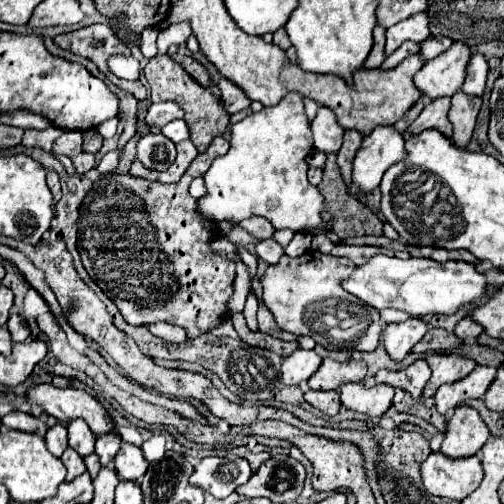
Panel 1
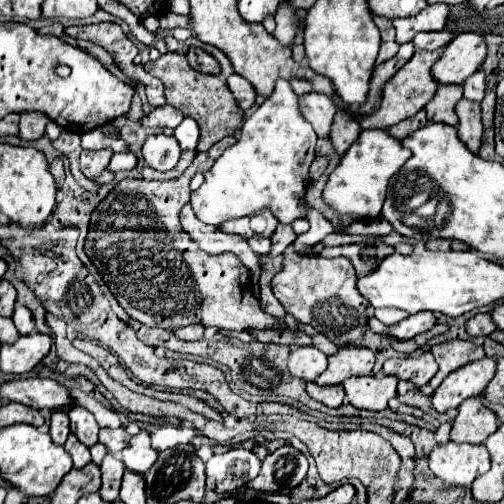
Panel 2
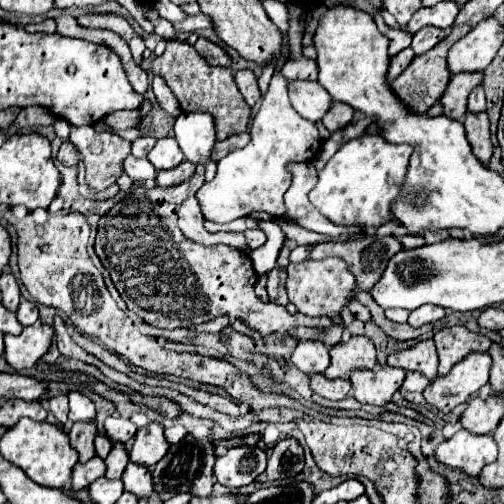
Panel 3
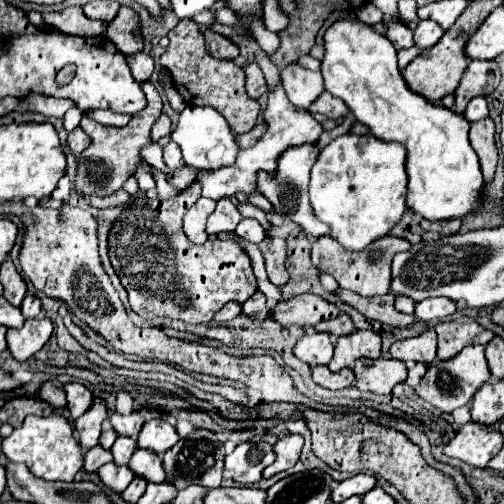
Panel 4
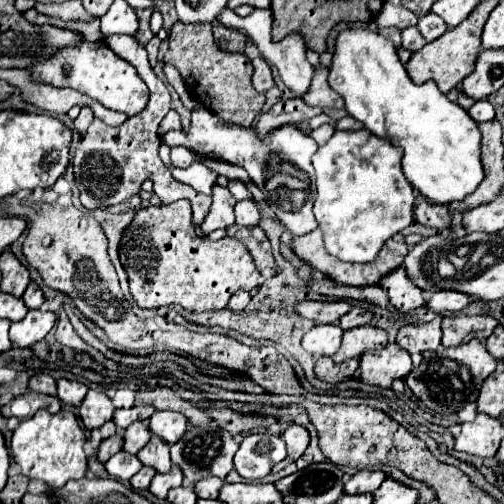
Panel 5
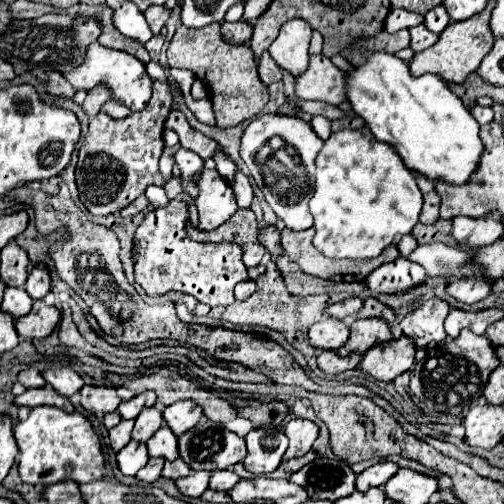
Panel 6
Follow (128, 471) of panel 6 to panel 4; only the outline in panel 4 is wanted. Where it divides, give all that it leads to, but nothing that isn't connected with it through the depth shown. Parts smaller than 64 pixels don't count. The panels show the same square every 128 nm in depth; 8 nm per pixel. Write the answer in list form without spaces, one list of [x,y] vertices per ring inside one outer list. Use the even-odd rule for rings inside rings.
[[[104,464],[100,470],[98,470],[98,476],[100,476],[100,482],[114,494],[122,494],[128,484],[132,482],[132,472],[128,472],[128,466],[124,468],[116,468],[116,464]]]

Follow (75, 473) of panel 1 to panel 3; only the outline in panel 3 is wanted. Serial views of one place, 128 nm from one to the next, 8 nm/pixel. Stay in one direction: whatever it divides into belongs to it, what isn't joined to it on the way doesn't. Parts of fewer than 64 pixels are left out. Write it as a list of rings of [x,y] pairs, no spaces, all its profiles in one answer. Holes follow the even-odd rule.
[[[84,422],[72,424],[68,438],[70,446],[78,452],[80,462],[88,462],[94,456],[94,434],[96,434],[96,424],[84,424]]]

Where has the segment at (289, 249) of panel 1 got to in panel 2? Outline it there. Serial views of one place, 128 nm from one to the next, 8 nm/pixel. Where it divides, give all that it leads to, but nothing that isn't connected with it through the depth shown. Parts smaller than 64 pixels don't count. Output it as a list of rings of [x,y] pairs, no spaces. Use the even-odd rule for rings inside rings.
[[[308,208],[306,220],[308,220],[310,228],[306,233],[298,235],[294,241],[296,252],[300,252],[302,248],[308,248],[308,246],[314,246],[314,244],[322,242],[328,234],[336,232],[336,230],[332,228],[332,224],[330,224],[320,212],[316,212],[314,208]]]

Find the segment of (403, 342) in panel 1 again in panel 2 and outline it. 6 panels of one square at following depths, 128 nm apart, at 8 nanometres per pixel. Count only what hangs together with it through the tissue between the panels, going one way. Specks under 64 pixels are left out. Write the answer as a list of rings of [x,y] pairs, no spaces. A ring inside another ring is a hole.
[[[432,312],[412,314],[412,316],[404,318],[398,324],[392,324],[392,326],[382,326],[380,320],[376,320],[374,316],[370,318],[370,330],[372,332],[378,332],[378,334],[388,336],[388,338],[396,338],[396,340],[412,340],[414,336],[428,332],[434,324],[436,324],[436,318]]]

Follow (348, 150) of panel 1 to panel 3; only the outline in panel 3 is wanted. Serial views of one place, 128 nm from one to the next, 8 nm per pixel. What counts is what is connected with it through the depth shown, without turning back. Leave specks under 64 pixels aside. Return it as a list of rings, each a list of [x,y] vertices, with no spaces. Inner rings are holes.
[[[332,102],[332,112],[328,112],[328,116],[324,116],[322,124],[328,128],[328,132],[336,132],[350,124],[352,114],[354,114],[354,110],[348,104]]]

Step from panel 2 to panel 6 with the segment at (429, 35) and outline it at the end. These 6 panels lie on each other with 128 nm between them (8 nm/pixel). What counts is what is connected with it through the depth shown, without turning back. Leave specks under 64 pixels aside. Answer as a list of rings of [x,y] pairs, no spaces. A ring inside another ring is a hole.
[[[436,6],[424,16],[424,26],[434,34],[440,34],[448,24],[450,24],[450,16],[444,12],[444,6]]]

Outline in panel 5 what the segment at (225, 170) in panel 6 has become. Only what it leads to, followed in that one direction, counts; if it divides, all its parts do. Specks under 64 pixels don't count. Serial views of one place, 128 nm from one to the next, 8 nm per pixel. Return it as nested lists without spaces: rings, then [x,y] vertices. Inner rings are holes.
[[[230,182],[230,192],[232,192],[232,196],[234,196],[234,200],[236,202],[240,202],[240,200],[250,200],[252,198],[252,194],[248,192],[248,188],[242,184],[242,182]]]

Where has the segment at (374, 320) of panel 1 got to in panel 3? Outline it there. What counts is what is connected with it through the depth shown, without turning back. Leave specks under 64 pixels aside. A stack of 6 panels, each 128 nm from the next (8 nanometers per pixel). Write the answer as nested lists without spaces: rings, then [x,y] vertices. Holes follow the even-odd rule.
[[[324,258],[324,260],[304,260],[300,264],[290,264],[286,268],[286,292],[288,300],[296,306],[298,312],[306,316],[328,316],[334,324],[340,324],[342,310],[346,304],[354,298],[354,292],[358,290],[354,274],[348,270],[346,262],[342,258]]]

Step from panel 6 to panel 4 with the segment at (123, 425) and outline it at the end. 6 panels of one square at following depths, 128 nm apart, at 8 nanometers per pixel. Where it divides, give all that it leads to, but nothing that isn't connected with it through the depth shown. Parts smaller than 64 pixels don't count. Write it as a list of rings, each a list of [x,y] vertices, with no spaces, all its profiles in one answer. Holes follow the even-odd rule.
[[[96,446],[84,454],[84,472],[98,472],[98,468],[108,462],[112,462],[112,454],[108,450]]]

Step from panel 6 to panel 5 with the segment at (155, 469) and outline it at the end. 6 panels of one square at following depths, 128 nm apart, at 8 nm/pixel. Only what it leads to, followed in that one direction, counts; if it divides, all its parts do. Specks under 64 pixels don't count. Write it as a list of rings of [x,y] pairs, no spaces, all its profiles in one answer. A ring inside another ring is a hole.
[[[140,468],[140,472],[136,472],[132,478],[130,478],[130,486],[132,490],[140,492],[140,490],[146,490],[150,486],[150,480],[156,472],[152,472],[152,468]]]

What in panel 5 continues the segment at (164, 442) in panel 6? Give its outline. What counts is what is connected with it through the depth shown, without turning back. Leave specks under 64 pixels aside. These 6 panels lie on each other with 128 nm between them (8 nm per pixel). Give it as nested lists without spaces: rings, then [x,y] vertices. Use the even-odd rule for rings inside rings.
[[[152,436],[150,442],[148,442],[136,456],[138,456],[138,460],[140,460],[144,466],[150,466],[150,468],[154,468],[158,474],[162,474],[162,472],[168,472],[170,466],[172,466],[168,452],[170,452],[170,446],[164,444],[162,440],[156,440],[156,436]]]

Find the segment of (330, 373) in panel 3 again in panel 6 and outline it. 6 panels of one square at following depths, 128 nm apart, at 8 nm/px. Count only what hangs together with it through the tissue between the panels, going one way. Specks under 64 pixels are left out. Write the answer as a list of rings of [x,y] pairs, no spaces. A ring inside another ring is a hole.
[[[380,318],[356,320],[350,326],[348,342],[344,346],[340,346],[336,352],[338,352],[338,356],[348,356],[352,352],[364,354],[368,348],[390,342],[390,340],[392,340],[392,332],[384,320],[380,320]]]

